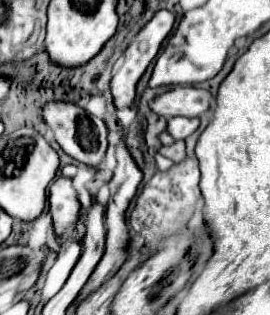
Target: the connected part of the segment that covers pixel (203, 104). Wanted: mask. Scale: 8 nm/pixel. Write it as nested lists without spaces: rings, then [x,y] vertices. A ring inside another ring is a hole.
[[[175,87],[169,89],[155,99],[149,101],[149,109],[165,119],[183,115],[183,117],[199,117],[211,107],[211,95],[199,87]]]

